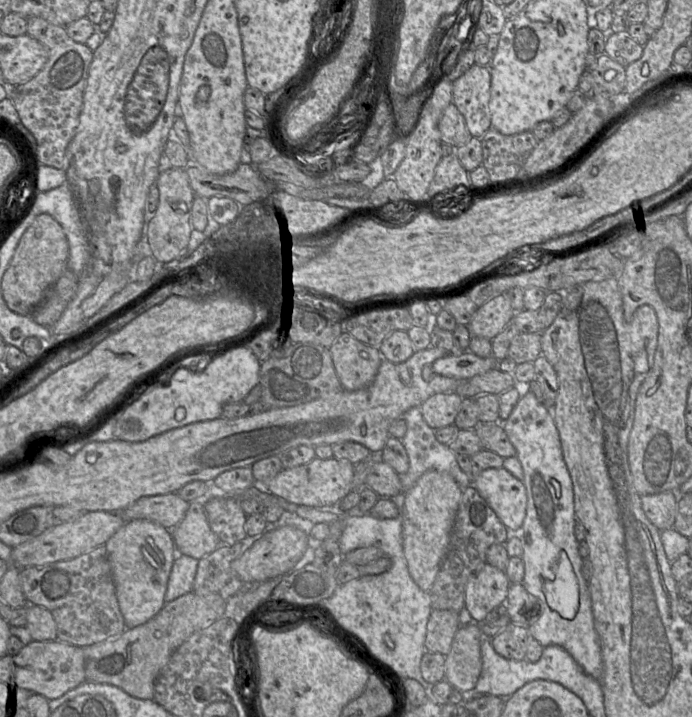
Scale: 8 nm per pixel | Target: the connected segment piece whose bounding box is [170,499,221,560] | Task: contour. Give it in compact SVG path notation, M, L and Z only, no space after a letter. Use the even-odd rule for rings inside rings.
M205 499L190 501L182 520L170 529L177 554L199 560L221 545L209 526L204 503Z

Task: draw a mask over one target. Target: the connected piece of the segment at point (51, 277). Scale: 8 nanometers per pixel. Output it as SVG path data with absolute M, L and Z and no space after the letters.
M49 214L38 215L21 237L2 278L2 295L8 308L20 315L32 315L67 269L68 256L69 244L62 226Z

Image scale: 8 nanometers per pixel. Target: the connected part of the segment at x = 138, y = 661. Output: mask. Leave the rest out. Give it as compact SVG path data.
M193 590L165 603L146 623L83 648L86 682L110 684L132 697L152 700L155 681L174 651L193 633L209 627L225 613L226 599L220 593L198 593Z

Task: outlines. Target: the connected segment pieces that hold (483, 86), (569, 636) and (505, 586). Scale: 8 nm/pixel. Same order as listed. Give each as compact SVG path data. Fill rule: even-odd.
M473 65L453 82L453 104L463 115L471 136L481 138L491 128L489 67Z
M524 388L519 401L513 408L509 417L503 421L500 420L500 423L502 424L510 442L513 444L513 446L516 449L517 453L515 457L520 461L522 465L522 469L524 473L522 482L527 492L526 516L523 525L521 526L521 528L519 528L523 530L525 540L526 540L524 544L523 554L522 554L522 560L524 562L524 567L525 567L525 574L524 574L523 581L521 583L526 589L526 591L538 600L538 604L539 604L538 619L533 624L531 624L528 629L530 636L535 640L537 640L543 647L549 645L561 646L573 657L573 659L582 667L582 669L588 675L590 675L596 680L600 680L603 674L603 658L602 658L601 643L594 625L592 602L591 602L591 596L589 591L589 579L584 577L582 574L583 558L579 553L580 543L578 542L575 536L576 518L575 518L575 510L574 510L573 484L572 484L570 473L568 471L568 468L563 458L562 446L561 446L558 429L555 425L550 410L544 407L532 392L530 392L529 390L524 390Z
M485 563L465 589L464 607L472 620L483 621L489 612L505 603L510 585L505 571Z

